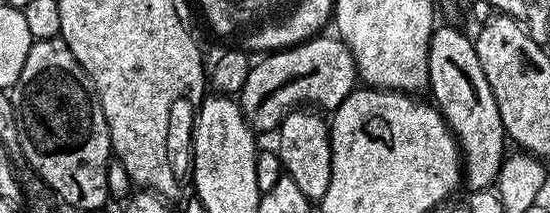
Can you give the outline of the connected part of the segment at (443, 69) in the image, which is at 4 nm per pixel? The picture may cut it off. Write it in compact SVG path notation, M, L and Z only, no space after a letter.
M438 25L433 31L429 41L429 55L427 56L427 72L429 73L428 93L433 93L431 97L432 105L437 107L445 123L449 125L449 130L453 137L457 139L457 144L461 152L463 163L463 182L473 190L485 190L496 183L501 175L501 166L507 157L506 132L503 120L499 116L499 106L495 100L495 94L491 90L487 77L483 74L482 65L479 62L479 55L474 46L474 39L456 30L453 26Z

